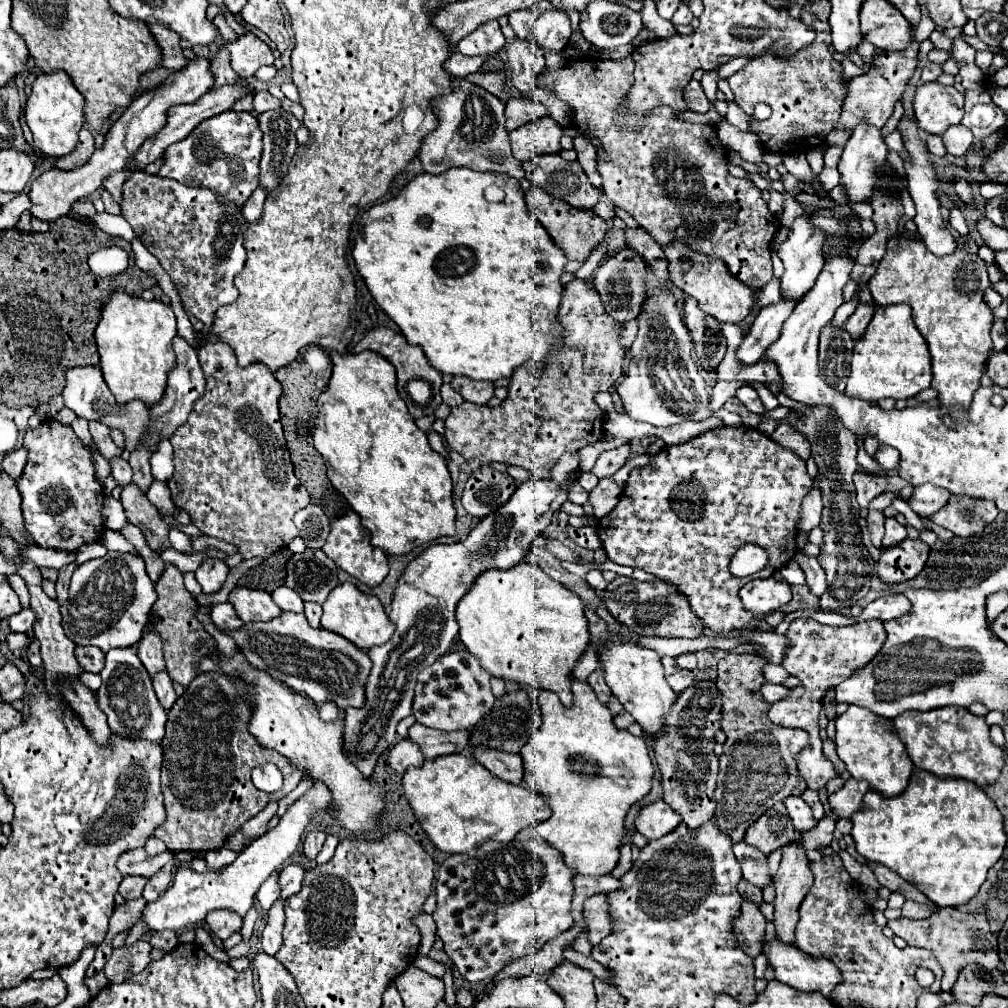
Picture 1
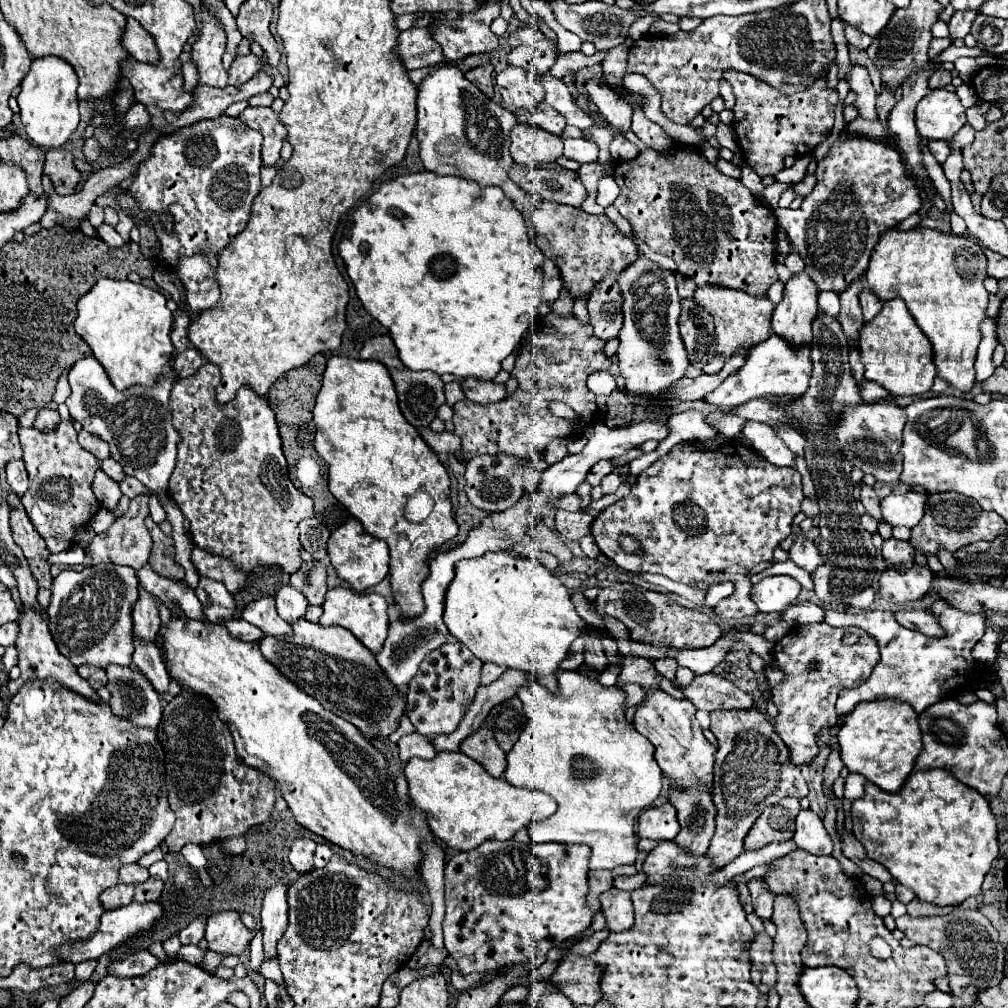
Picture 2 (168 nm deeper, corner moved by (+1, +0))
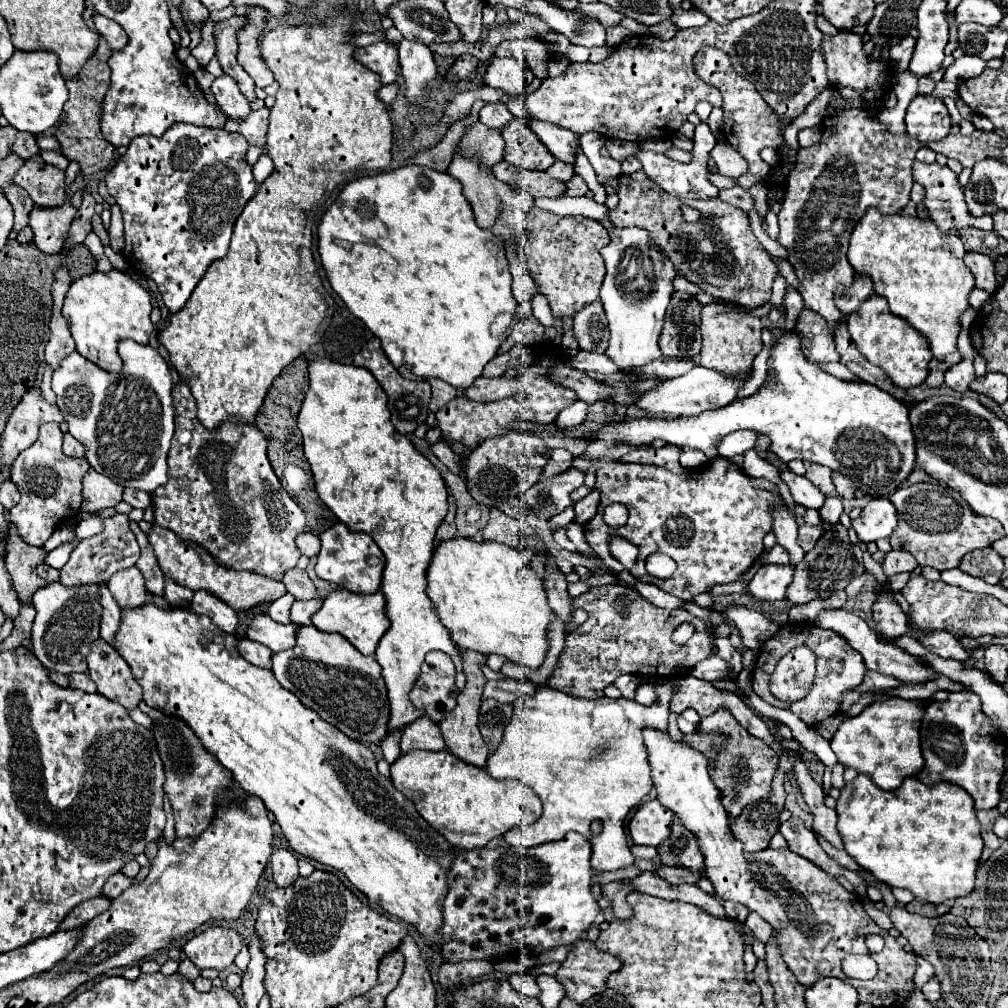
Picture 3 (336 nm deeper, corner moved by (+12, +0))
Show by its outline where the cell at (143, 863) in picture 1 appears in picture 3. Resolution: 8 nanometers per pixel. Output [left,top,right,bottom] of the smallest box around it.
[103,872,131,898]

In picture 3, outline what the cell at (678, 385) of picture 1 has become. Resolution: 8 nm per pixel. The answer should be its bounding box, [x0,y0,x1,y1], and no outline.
[601,228,675,370]

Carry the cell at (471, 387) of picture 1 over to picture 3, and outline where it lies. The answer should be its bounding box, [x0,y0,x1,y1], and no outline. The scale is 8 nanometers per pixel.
[463,376,519,402]

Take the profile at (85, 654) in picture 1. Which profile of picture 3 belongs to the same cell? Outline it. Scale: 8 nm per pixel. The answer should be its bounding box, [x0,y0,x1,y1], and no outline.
[69,674,97,692]

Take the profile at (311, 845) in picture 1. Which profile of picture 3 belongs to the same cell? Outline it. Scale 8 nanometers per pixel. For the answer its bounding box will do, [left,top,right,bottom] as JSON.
[271,848,299,888]

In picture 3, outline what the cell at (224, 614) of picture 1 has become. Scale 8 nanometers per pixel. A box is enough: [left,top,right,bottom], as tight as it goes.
[239,638,271,668]

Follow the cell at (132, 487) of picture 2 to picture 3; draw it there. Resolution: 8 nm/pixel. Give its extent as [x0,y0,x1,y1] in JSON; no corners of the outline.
[123,488,151,508]

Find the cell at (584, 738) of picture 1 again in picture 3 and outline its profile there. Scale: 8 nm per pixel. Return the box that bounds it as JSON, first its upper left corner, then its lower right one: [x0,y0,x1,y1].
[487,680,675,870]

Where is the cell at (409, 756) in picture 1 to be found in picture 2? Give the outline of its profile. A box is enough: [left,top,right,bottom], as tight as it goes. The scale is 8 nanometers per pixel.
[398,732,436,762]

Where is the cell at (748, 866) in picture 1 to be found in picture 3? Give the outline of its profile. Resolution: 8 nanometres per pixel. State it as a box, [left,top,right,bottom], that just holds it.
[745,912,771,942]

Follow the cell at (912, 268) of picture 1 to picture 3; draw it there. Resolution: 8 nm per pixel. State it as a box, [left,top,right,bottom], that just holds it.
[847,212,975,360]

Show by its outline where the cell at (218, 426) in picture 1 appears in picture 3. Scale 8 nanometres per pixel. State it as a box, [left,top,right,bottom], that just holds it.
[151,382,305,580]

